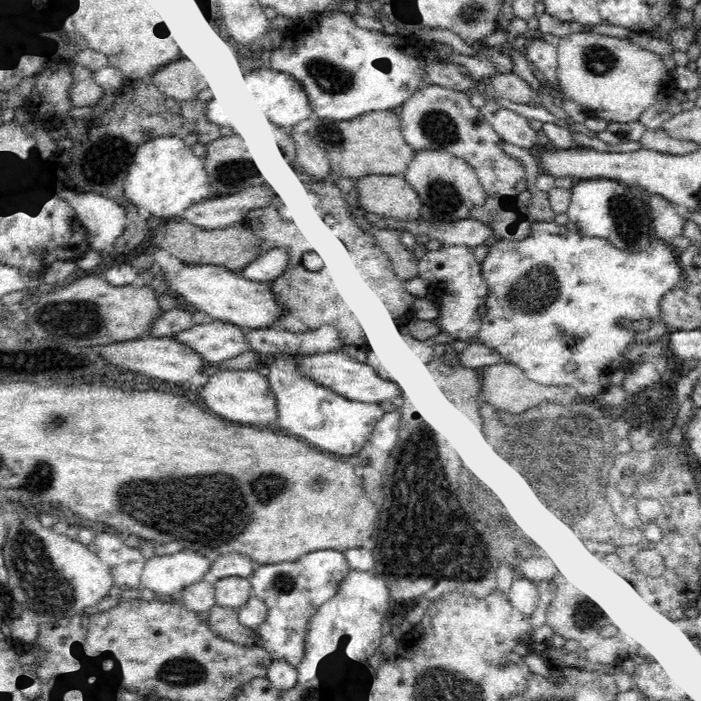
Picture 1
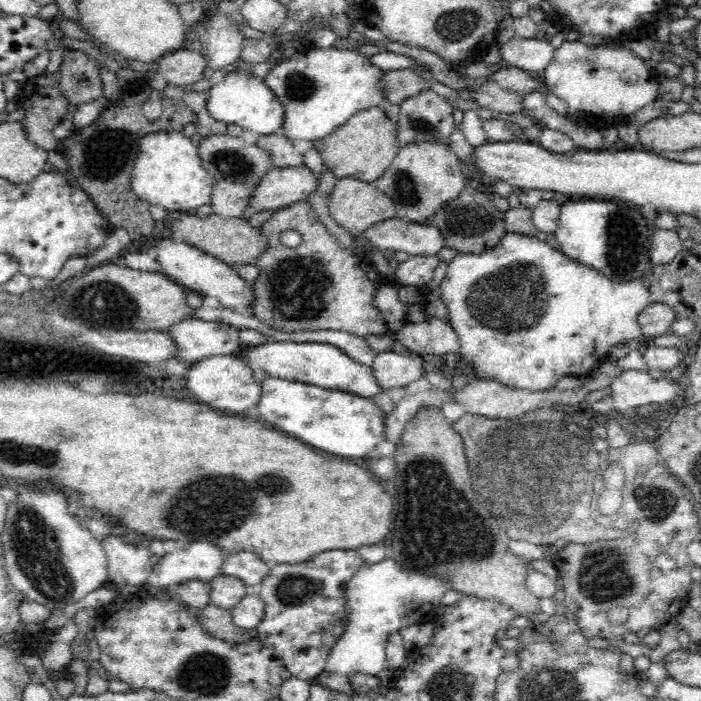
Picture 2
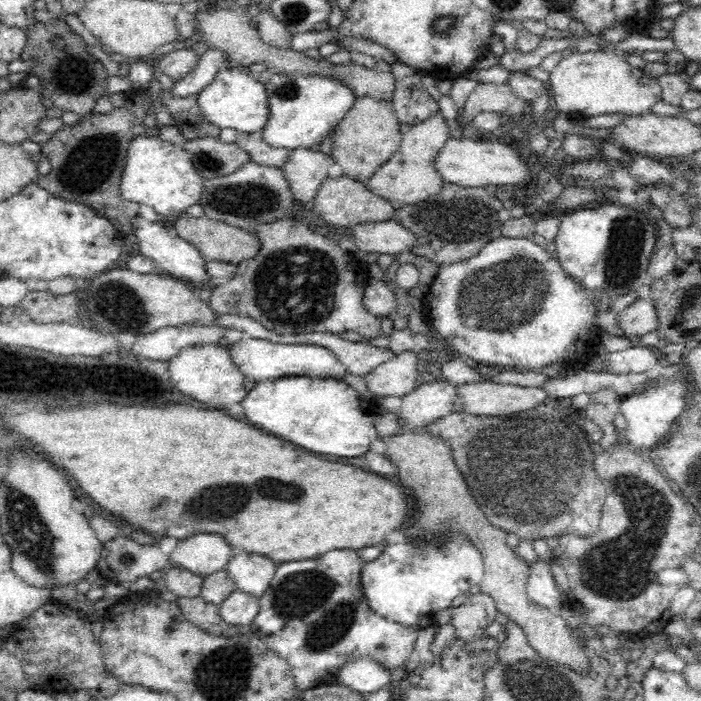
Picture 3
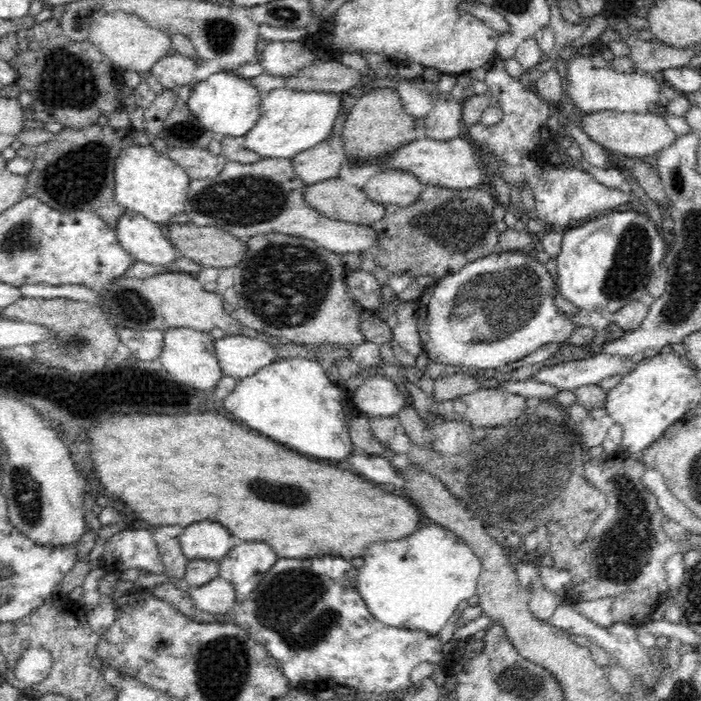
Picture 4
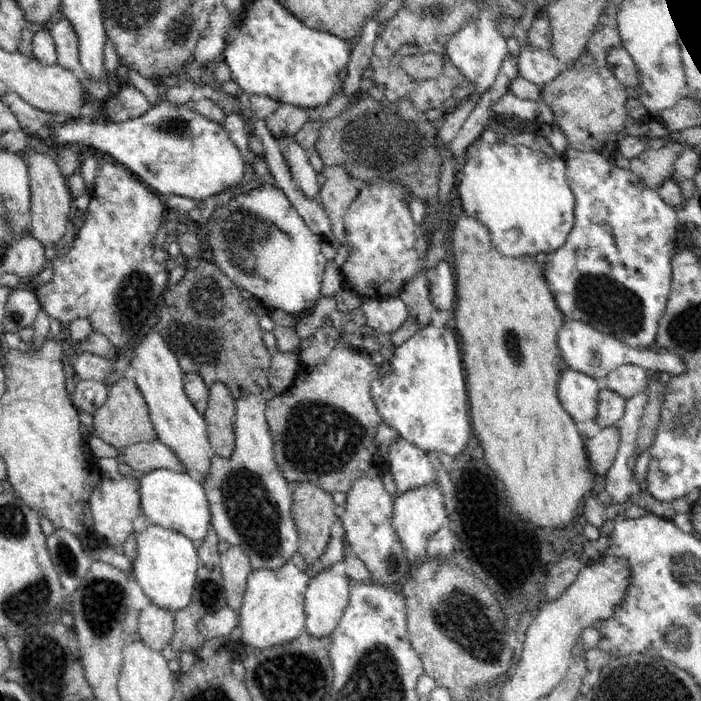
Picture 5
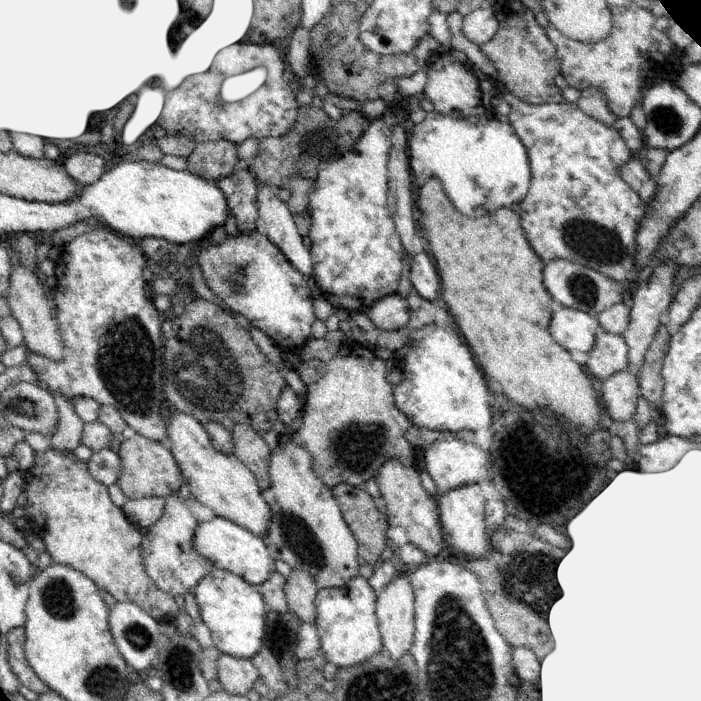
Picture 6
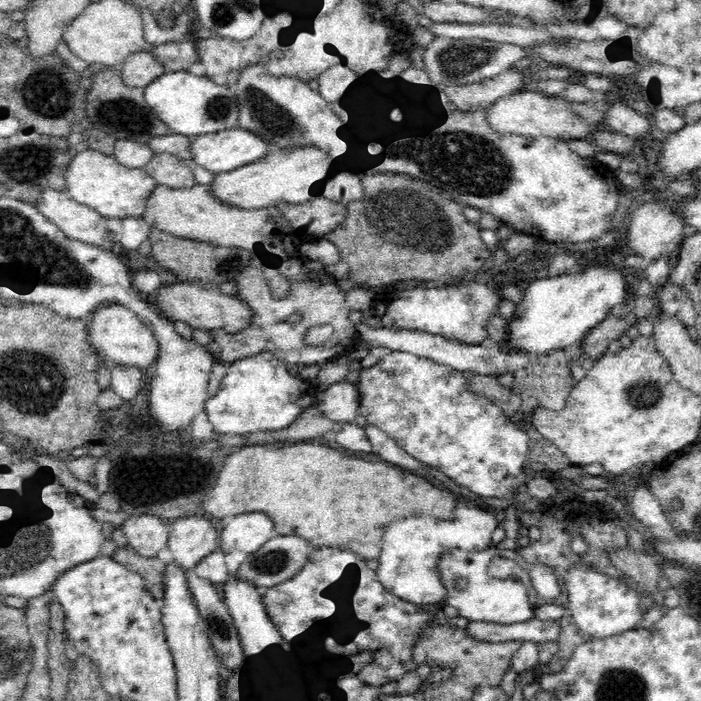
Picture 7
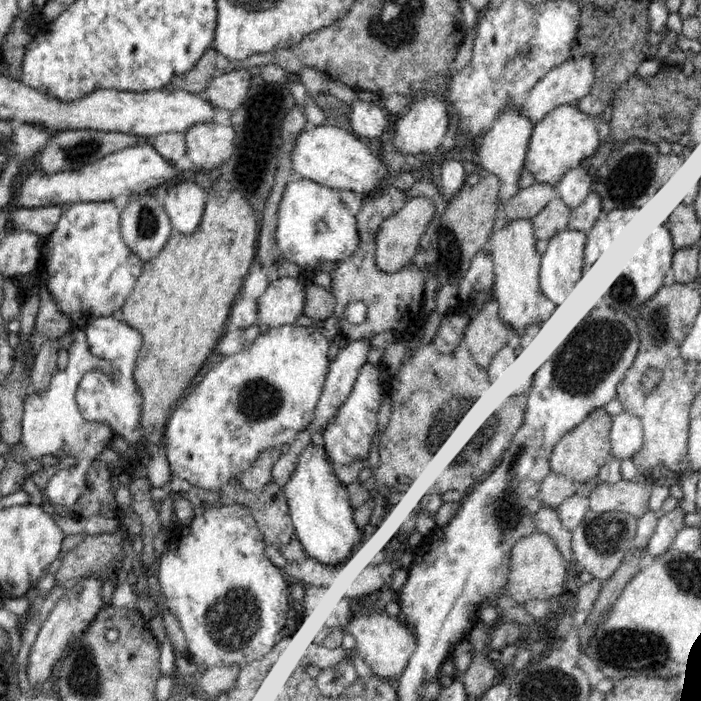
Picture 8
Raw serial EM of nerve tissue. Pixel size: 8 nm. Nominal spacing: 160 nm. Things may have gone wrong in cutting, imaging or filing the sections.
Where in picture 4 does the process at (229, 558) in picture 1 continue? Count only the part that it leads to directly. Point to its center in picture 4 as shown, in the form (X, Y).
(247, 563)

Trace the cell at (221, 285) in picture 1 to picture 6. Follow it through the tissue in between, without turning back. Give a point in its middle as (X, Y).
(395, 607)

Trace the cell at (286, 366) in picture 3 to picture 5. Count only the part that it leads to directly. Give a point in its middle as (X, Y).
(411, 467)

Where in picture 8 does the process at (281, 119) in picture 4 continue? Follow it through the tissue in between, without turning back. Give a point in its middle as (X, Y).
(562, 263)

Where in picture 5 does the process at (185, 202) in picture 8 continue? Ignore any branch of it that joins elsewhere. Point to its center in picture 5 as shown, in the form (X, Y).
(578, 392)

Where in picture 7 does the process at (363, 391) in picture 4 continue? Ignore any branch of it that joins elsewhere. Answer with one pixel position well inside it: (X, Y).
(339, 401)

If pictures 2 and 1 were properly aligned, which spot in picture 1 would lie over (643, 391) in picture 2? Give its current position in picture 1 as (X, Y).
(657, 381)

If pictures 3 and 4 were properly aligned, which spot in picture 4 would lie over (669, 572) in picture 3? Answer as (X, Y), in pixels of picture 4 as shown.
(663, 562)

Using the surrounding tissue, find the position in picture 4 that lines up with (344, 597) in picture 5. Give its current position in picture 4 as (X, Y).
(125, 254)

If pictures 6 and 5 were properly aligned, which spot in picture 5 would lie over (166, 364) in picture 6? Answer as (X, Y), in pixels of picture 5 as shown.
(168, 318)

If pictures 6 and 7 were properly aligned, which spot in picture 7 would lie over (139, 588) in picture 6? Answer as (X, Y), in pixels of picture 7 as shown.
(272, 41)

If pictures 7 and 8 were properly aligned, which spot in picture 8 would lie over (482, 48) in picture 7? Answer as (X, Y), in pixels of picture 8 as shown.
(613, 572)

